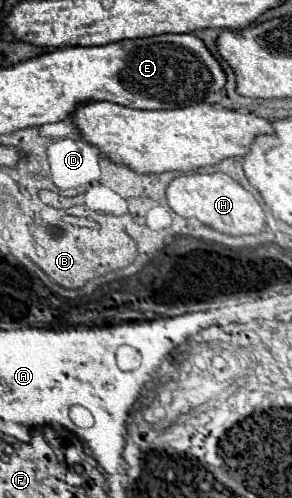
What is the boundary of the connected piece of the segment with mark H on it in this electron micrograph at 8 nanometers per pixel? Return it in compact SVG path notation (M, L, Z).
M223 172L177 176L167 188L167 200L175 214L183 218L195 218L227 236L261 234L265 230L265 212L261 204L251 196L251 192L247 192L239 182Z

